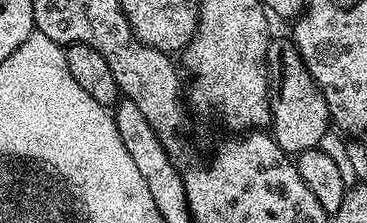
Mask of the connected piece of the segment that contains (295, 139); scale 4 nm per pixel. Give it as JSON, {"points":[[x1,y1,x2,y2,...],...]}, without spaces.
{"points":[[272,39,268,43,267,70,273,81,273,91,269,96,271,106,269,135,275,140,280,151,298,154,309,148,320,147,323,135,329,130,329,109,301,54,290,39]]}

